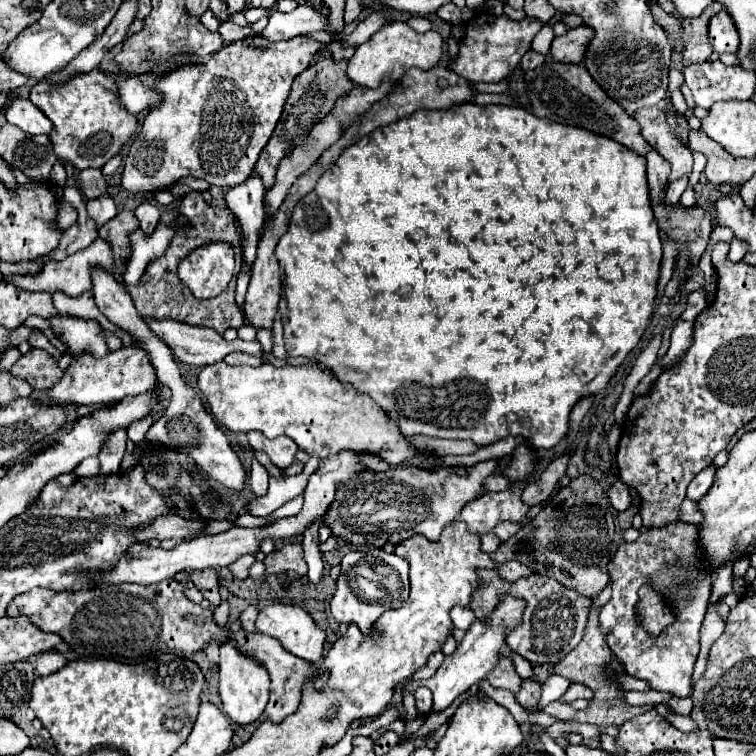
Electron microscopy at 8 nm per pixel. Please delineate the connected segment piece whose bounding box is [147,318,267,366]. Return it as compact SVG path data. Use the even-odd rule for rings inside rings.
M147 320L147 324L151 326L151 330L173 350L175 358L179 362L185 362L189 366L207 366L207 364L213 364L213 362L219 362L223 360L227 354L231 352L245 352L245 354L251 354L251 356L257 356L261 362L267 362L263 358L263 346L259 340L253 340L253 342L245 342L241 338L229 342L225 340L219 332L211 330L211 328L205 328L205 326L189 326L189 324L179 324L175 320Z

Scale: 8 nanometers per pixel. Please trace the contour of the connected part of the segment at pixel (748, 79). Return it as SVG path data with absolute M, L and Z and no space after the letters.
M721 62L691 64L683 70L685 84L693 92L697 106L709 110L715 102L747 100L755 88L755 74L741 66L725 66Z

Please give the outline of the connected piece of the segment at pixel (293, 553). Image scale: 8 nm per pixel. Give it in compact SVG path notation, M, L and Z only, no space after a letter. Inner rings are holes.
M299 542L279 546L279 550L269 554L263 562L267 566L267 576L279 574L279 572L289 572L289 570L293 570L295 574L307 576L307 564L303 560L303 546Z

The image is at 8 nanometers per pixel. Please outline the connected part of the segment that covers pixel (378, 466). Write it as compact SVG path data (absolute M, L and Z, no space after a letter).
M366 454L361 458L361 464L365 466L369 471L372 472L382 472L388 470L389 468L393 468L392 466L388 465L386 462L380 460L377 456L371 456Z

